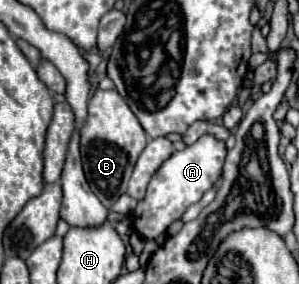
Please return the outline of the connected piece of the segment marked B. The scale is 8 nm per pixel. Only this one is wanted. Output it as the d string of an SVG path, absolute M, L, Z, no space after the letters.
M96 90L88 102L88 122L80 130L80 152L88 184L106 208L126 194L128 178L144 146L146 132L124 98L116 90Z

